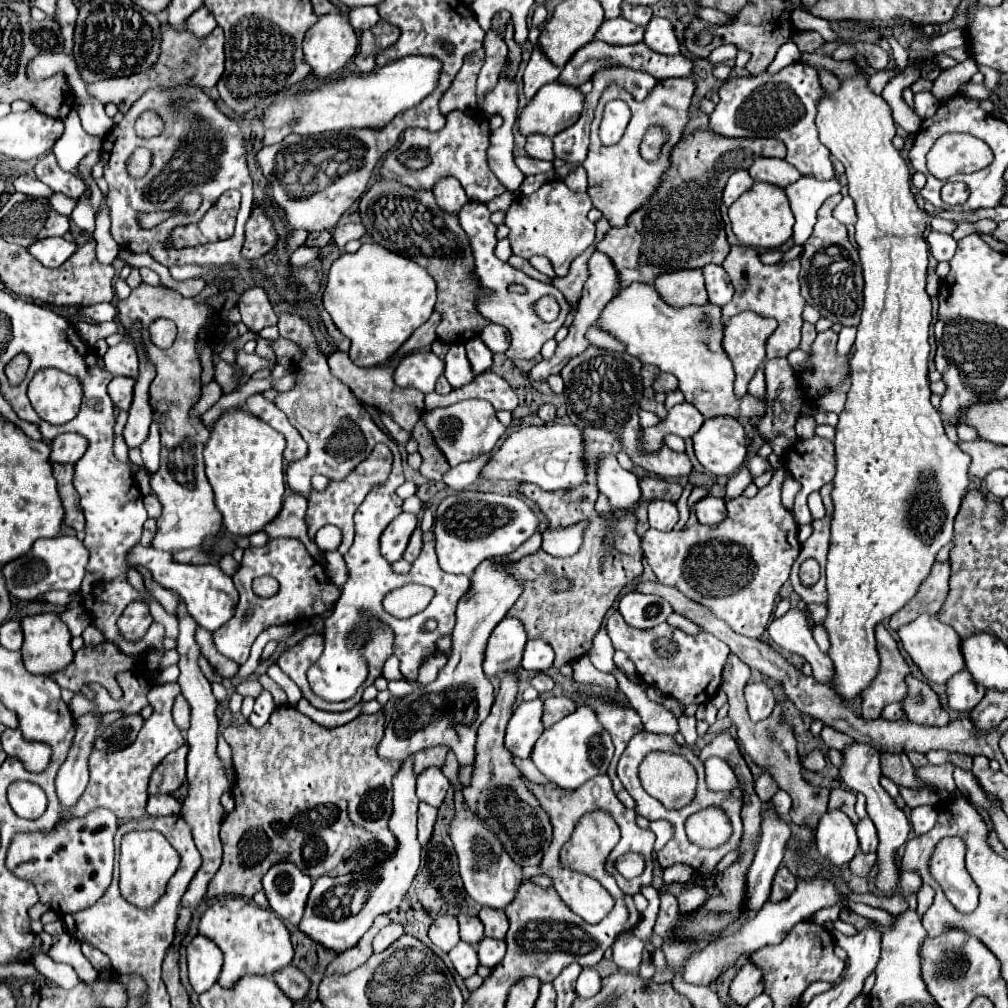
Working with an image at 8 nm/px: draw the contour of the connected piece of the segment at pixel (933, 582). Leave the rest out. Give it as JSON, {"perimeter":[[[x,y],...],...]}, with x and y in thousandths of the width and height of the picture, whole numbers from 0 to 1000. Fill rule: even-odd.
{"perimeter":[[[928,558],[924,563],[924,569],[914,579],[908,593],[882,615],[882,621],[886,625],[892,625],[896,619],[906,617],[916,607],[928,611],[939,593],[941,571],[943,571],[941,558]]]}

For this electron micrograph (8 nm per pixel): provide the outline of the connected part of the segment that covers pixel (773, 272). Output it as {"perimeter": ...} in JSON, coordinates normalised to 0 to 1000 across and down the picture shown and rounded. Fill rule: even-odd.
{"perimeter":[[[727,244],[721,258],[717,260],[717,266],[721,268],[729,284],[727,298],[717,306],[717,313],[725,315],[737,308],[747,308],[753,313],[769,315],[773,323],[761,337],[761,355],[781,353],[785,347],[789,347],[795,339],[795,323],[797,323],[795,310],[799,304],[799,298],[793,292],[793,266],[795,266],[793,258],[759,264],[753,260],[753,252],[747,246]]]}

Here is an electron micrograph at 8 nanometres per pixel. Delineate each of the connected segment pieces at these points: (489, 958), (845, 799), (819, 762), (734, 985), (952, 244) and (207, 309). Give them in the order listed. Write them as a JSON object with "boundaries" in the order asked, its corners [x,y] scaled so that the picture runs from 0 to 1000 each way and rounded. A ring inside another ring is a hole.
{"boundaries":[[[[479,931],[473,938],[475,942],[475,954],[477,958],[485,958],[491,960],[499,948],[501,948],[501,933],[491,933],[491,931]]],[[[836,782],[824,784],[822,804],[834,804],[844,812],[846,817],[852,815],[852,810],[848,808],[848,788],[844,784],[836,784]]],[[[811,742],[805,748],[801,748],[799,752],[793,752],[793,756],[795,756],[797,762],[807,764],[807,766],[813,766],[813,764],[816,764],[816,746]]],[[[741,954],[725,974],[725,990],[733,998],[741,998],[753,986],[757,986],[757,964],[747,954]]],[[[924,228],[924,232],[920,234],[920,240],[924,244],[924,252],[928,258],[939,258],[945,254],[947,246],[949,246],[949,240],[941,234],[941,232],[936,232],[936,230],[930,230],[930,228]]],[[[138,282],[130,288],[128,296],[116,300],[116,317],[122,323],[126,335],[130,335],[128,327],[132,319],[140,319],[140,337],[144,343],[144,351],[154,363],[154,375],[148,383],[148,393],[152,417],[160,417],[160,464],[154,468],[154,472],[150,472],[150,484],[162,502],[162,510],[156,514],[156,530],[150,542],[162,548],[195,544],[199,542],[197,538],[201,538],[203,532],[215,530],[219,522],[219,510],[213,504],[211,486],[205,478],[201,460],[201,444],[207,437],[207,427],[201,423],[199,413],[189,411],[191,403],[199,395],[197,347],[201,345],[201,341],[205,341],[205,335],[197,337],[197,333],[205,325],[205,319],[211,319],[215,315],[215,312],[203,298],[213,294],[215,290],[215,284],[205,282],[195,294],[184,296],[164,284]],[[156,315],[170,315],[176,321],[176,335],[166,347],[152,343],[148,335],[148,321]]]]}

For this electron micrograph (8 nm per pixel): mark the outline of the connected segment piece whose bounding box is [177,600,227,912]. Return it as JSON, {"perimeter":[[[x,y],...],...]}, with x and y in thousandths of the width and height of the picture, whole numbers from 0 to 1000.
{"perimeter":[[[178,595],[178,601],[176,601],[176,615],[178,615],[178,631],[176,631],[178,657],[176,657],[176,661],[180,663],[180,669],[178,669],[176,677],[180,681],[182,690],[186,692],[188,700],[189,700],[189,722],[186,724],[186,738],[188,738],[186,776],[188,776],[188,784],[186,784],[186,790],[182,792],[182,798],[180,798],[180,810],[189,819],[191,833],[193,833],[197,845],[199,845],[199,851],[201,851],[201,857],[199,857],[197,865],[193,867],[193,871],[189,873],[189,877],[186,879],[186,883],[182,887],[180,899],[193,905],[197,895],[201,893],[201,889],[205,885],[207,873],[213,869],[213,865],[219,859],[221,841],[219,841],[219,833],[217,833],[217,821],[219,821],[219,815],[221,815],[221,810],[223,810],[223,802],[219,800],[219,790],[225,782],[225,772],[223,772],[221,756],[215,750],[215,722],[217,722],[215,710],[213,710],[215,694],[209,687],[207,675],[197,665],[195,655],[199,651],[199,645],[193,637],[195,617],[186,609],[186,605],[182,605],[182,595]]]}

